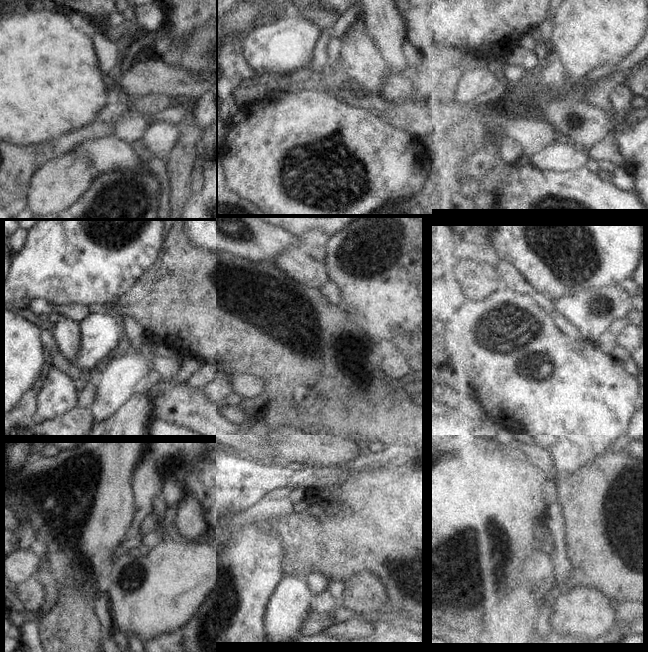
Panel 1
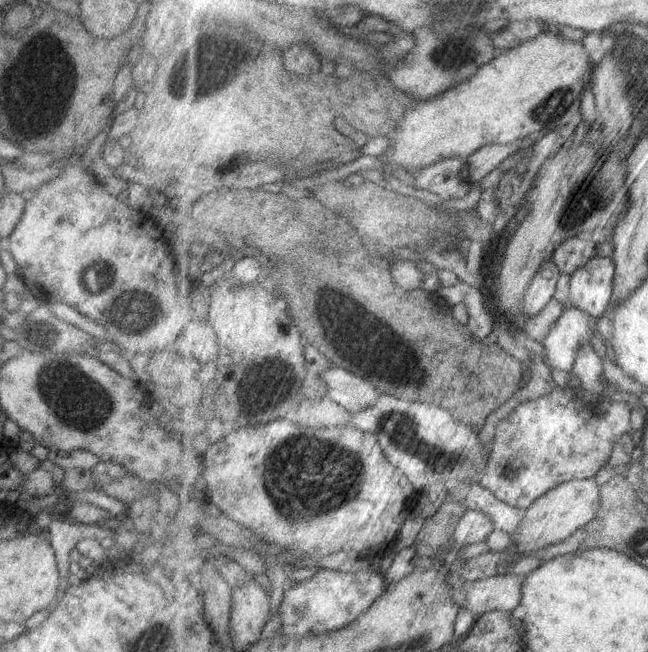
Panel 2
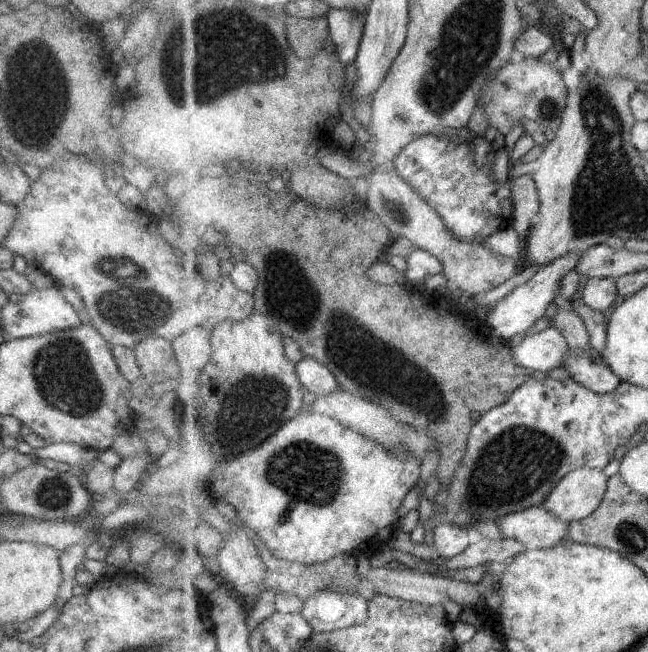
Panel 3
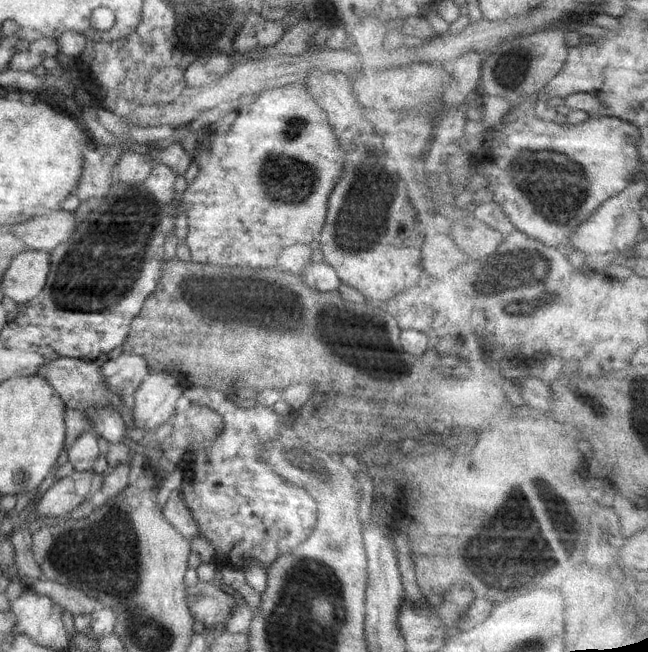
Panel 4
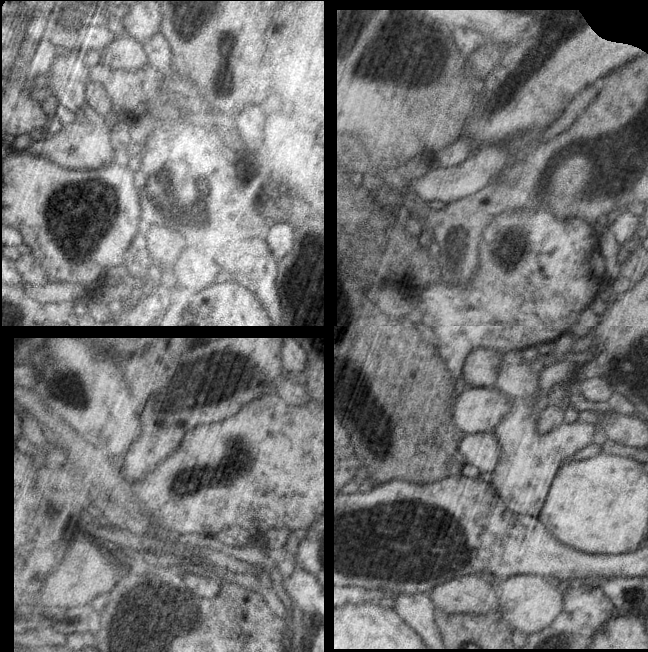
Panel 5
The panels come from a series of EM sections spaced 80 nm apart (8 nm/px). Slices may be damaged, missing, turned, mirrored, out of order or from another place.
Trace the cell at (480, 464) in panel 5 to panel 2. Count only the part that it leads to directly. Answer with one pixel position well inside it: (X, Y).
(561, 349)

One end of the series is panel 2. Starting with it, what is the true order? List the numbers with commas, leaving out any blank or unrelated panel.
2, 1, 3, 4, 5

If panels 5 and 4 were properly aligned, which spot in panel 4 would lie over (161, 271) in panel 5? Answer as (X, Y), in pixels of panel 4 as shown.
(466, 227)

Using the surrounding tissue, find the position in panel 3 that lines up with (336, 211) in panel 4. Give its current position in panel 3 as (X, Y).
(270, 430)

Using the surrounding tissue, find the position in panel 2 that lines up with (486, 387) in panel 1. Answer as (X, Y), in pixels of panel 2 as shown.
(156, 255)

